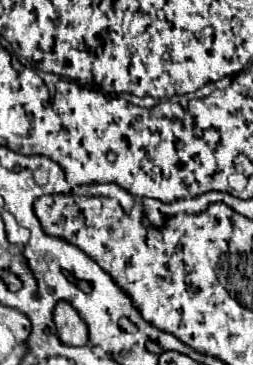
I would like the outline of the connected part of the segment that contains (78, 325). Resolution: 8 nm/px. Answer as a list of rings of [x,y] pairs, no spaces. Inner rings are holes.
[[[64,300],[54,308],[54,324],[58,338],[68,346],[84,346],[88,342],[88,326],[82,316]]]

